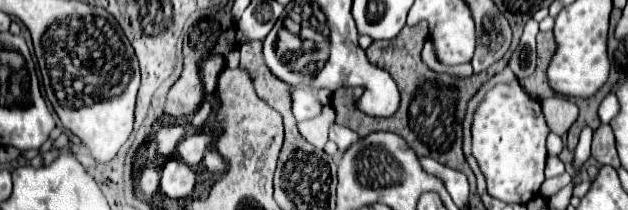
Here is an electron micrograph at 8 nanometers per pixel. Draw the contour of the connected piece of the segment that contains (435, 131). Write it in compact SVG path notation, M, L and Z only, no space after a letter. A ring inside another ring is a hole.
M425 21L417 23L415 27L403 27L399 35L389 41L373 41L365 51L367 59L373 65L385 69L395 79L401 95L399 109L395 111L395 115L387 119L369 117L361 111L355 111L353 105L349 103L349 95L357 95L359 89L341 89L333 93L333 109L337 111L337 121L339 125L353 129L359 137L365 137L373 131L393 131L401 135L417 155L433 157L435 161L449 165L465 175L473 175L461 151L461 121L465 115L467 99L475 95L479 85L487 79L487 73L471 75L467 79L455 79L449 75L433 73L421 61L421 47L425 45L425 41L427 41Z

